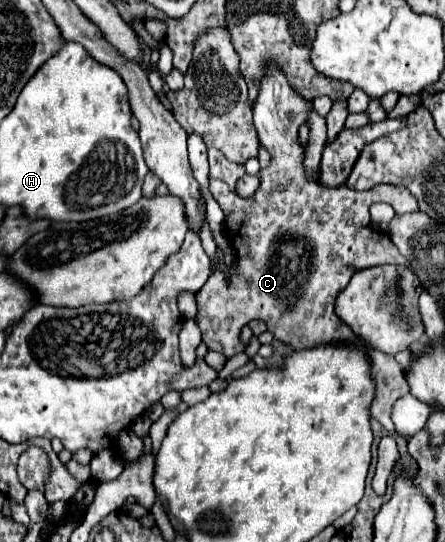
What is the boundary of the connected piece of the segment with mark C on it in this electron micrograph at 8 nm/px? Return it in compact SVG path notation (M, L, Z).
M269 60L265 74L261 78L257 100L253 102L253 124L259 134L259 142L267 144L267 150L271 154L271 164L259 172L261 184L257 192L243 202L235 202L235 194L229 192L229 186L225 182L211 180L211 192L225 212L225 224L227 224L225 234L235 250L239 274L231 272L231 284L225 284L225 276L221 272L215 272L205 282L205 286L195 294L197 300L195 322L203 332L203 342L207 344L207 348L221 352L225 358L231 358L245 350L245 344L241 342L239 336L241 328L247 326L251 320L263 320L269 332L275 336L275 340L293 346L293 350L307 350L319 344L351 342L355 334L335 314L337 294L349 284L351 276L357 270L383 266L383 264L409 266L409 262L397 252L391 240L387 240L387 234L371 226L369 206L373 202L387 202L395 208L397 214L405 214L419 210L417 198L407 188L401 186L379 184L373 190L359 192L347 186L327 188L319 180L307 178L303 170L303 148L297 144L297 130L305 122L309 108L311 102L297 96L293 88L287 84L287 78L281 72L281 68L277 68L277 64Z

